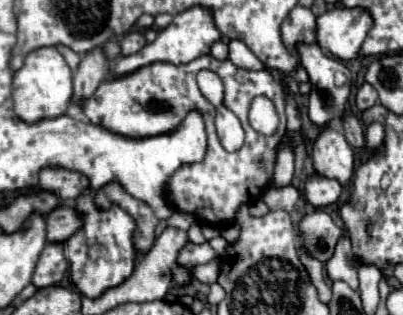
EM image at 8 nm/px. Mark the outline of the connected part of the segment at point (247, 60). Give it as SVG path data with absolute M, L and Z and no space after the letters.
M231 41L229 43L229 59L237 65L237 67L243 67L243 69L259 69L259 67L265 67L255 55L253 51L241 43L241 41Z

